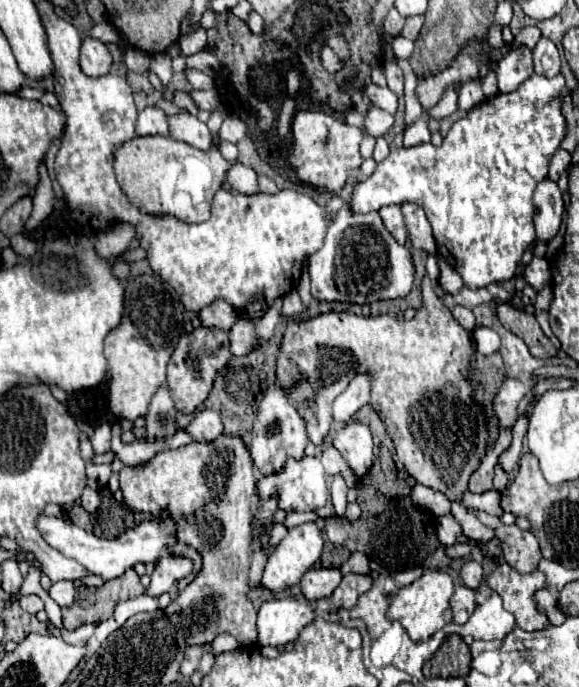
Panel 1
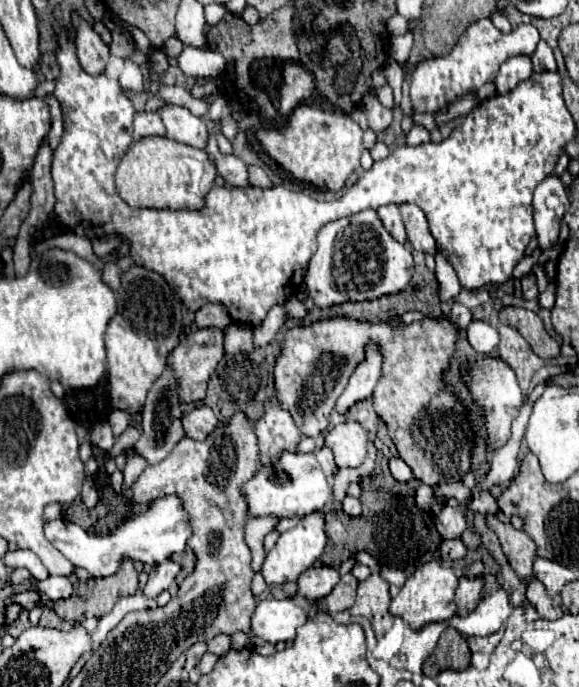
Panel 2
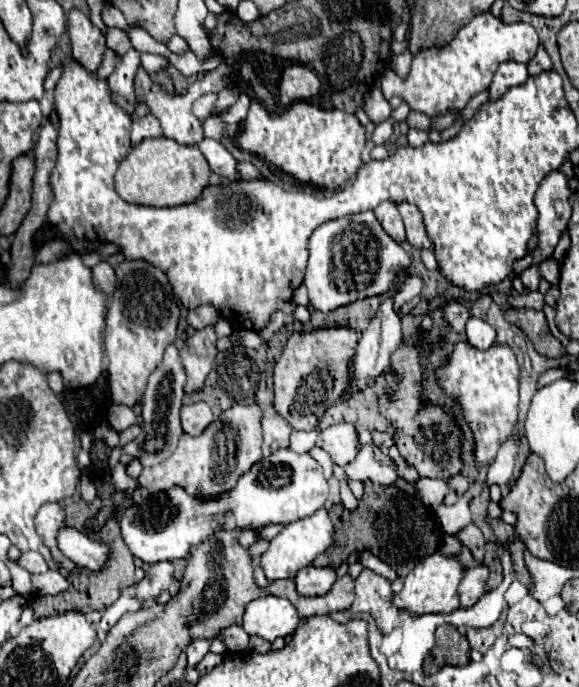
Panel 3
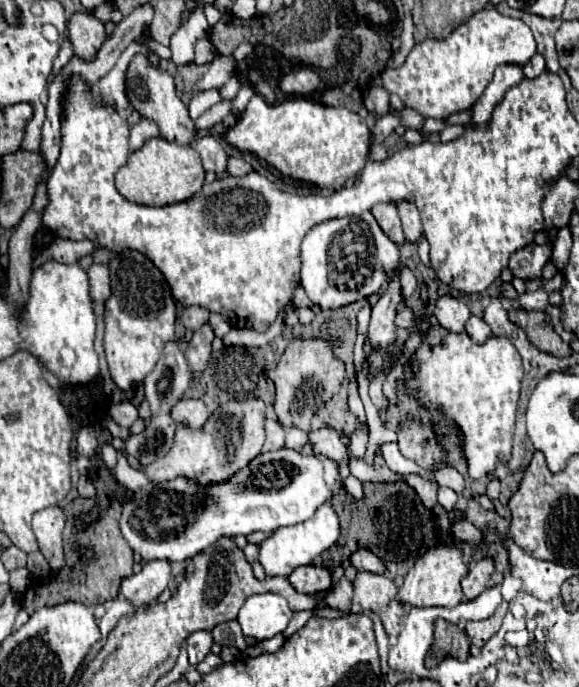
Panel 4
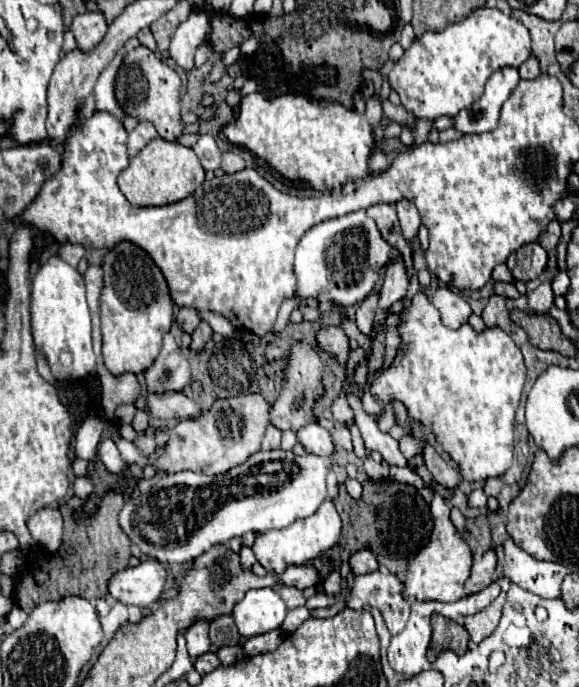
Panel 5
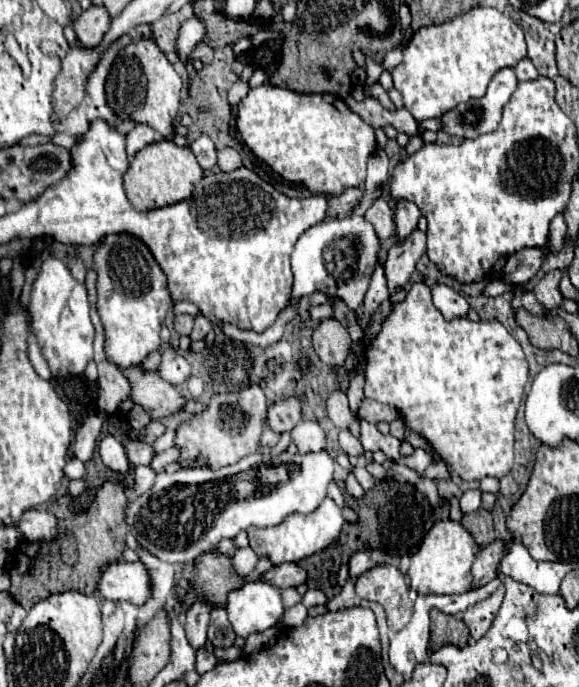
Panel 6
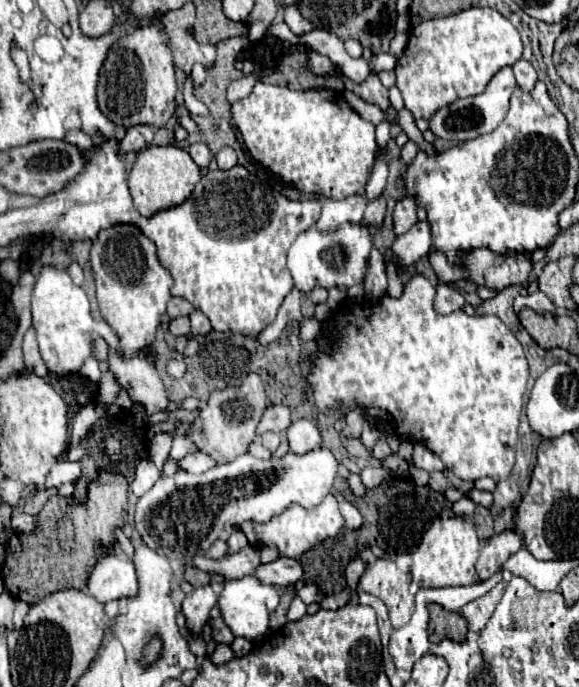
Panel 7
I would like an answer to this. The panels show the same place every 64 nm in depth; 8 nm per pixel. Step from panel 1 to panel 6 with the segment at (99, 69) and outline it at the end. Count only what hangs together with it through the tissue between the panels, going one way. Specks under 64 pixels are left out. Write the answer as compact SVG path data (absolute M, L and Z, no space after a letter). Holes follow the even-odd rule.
M92 4L88 10L84 10L76 22L74 22L74 32L78 36L78 40L82 42L82 46L86 48L92 48L92 46L98 46L104 38L104 34L108 32L110 28L110 14L104 6L96 6Z

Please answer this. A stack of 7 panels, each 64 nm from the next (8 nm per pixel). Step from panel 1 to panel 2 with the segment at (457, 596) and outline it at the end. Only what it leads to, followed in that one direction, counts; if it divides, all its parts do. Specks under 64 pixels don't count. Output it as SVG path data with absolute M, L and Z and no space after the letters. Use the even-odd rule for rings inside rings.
M462 576L460 584L456 588L456 606L458 606L458 614L466 616L468 612L472 612L476 608L476 604L482 598L482 586L484 586L484 576Z

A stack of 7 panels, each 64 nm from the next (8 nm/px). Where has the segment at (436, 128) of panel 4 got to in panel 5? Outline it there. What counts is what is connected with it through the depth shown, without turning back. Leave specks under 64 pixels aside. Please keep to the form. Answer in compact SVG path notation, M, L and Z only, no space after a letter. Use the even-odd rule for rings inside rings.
M418 120L416 126L414 126L414 130L412 130L412 134L414 134L414 146L420 146L422 142L426 142L426 136L428 136L430 130L432 130L432 122Z

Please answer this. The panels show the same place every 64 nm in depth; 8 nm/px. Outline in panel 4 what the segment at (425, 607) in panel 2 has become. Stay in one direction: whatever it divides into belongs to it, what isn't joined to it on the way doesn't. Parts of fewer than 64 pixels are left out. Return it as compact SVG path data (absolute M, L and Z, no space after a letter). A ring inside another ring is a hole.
M436 504L432 508L434 516L436 516L436 524L438 524L438 532L440 532L440 544L430 548L428 552L424 552L414 566L408 570L404 586L400 588L398 596L400 602L408 602L412 606L456 606L458 602L462 602L462 588L460 588L460 580L468 574L468 564L462 560L462 550L458 544L450 544L452 532L450 532L450 518L448 518L448 510L444 510L440 504Z

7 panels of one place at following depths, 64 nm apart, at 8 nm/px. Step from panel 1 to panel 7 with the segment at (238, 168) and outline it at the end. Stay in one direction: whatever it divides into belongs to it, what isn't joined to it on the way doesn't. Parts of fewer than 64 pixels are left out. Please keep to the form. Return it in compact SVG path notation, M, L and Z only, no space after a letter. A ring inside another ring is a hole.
M192 144L192 146L188 148L188 154L190 154L190 158L192 158L200 168L208 166L208 162L212 160L212 152L208 150L206 144Z

